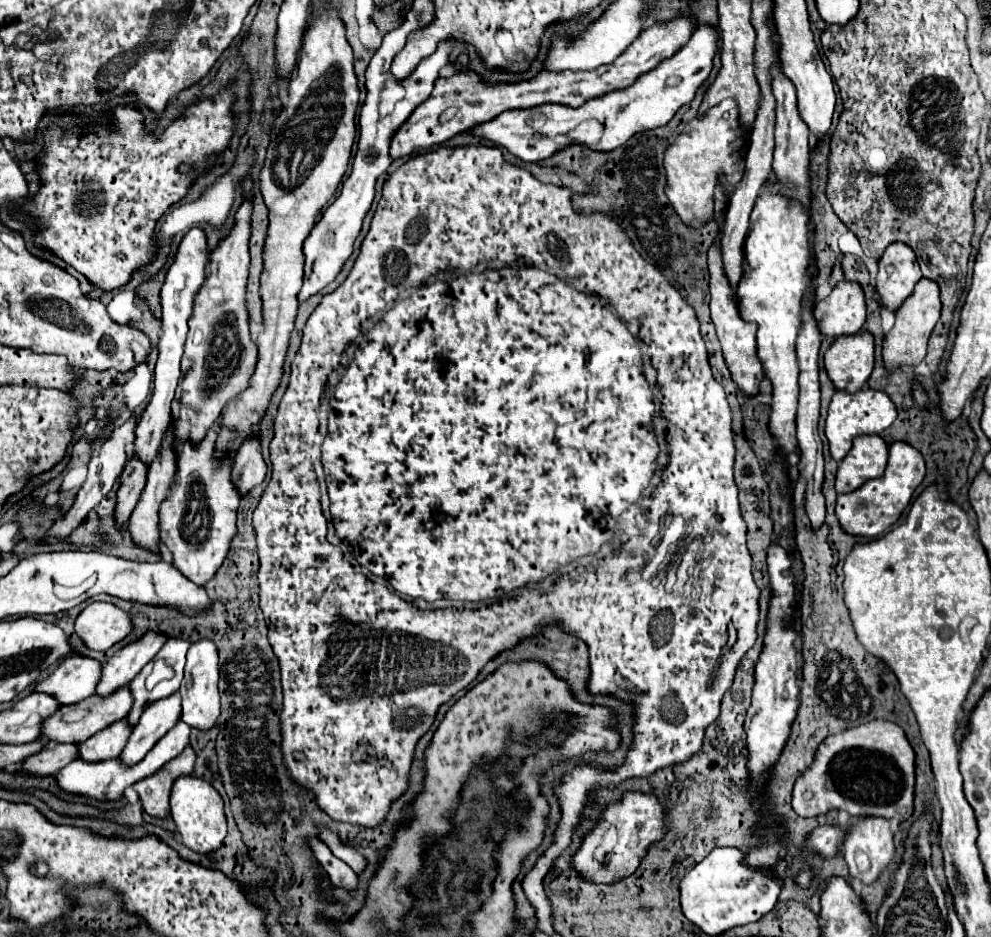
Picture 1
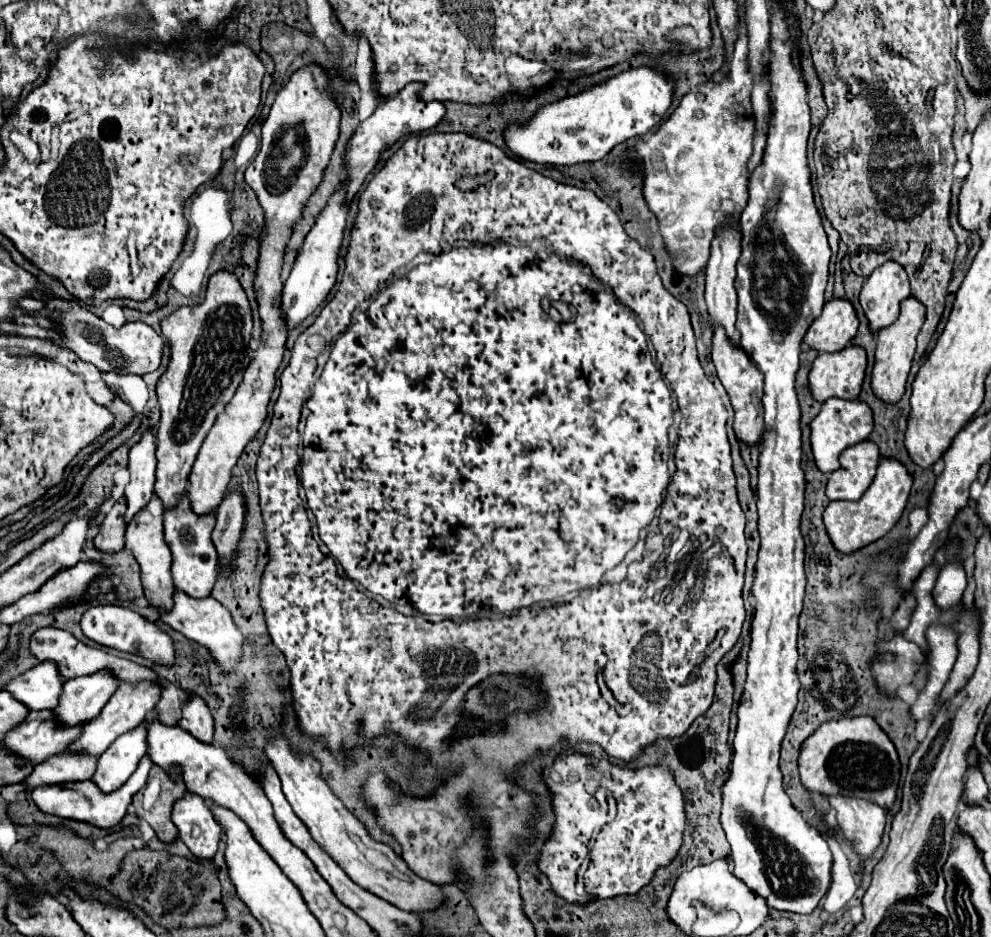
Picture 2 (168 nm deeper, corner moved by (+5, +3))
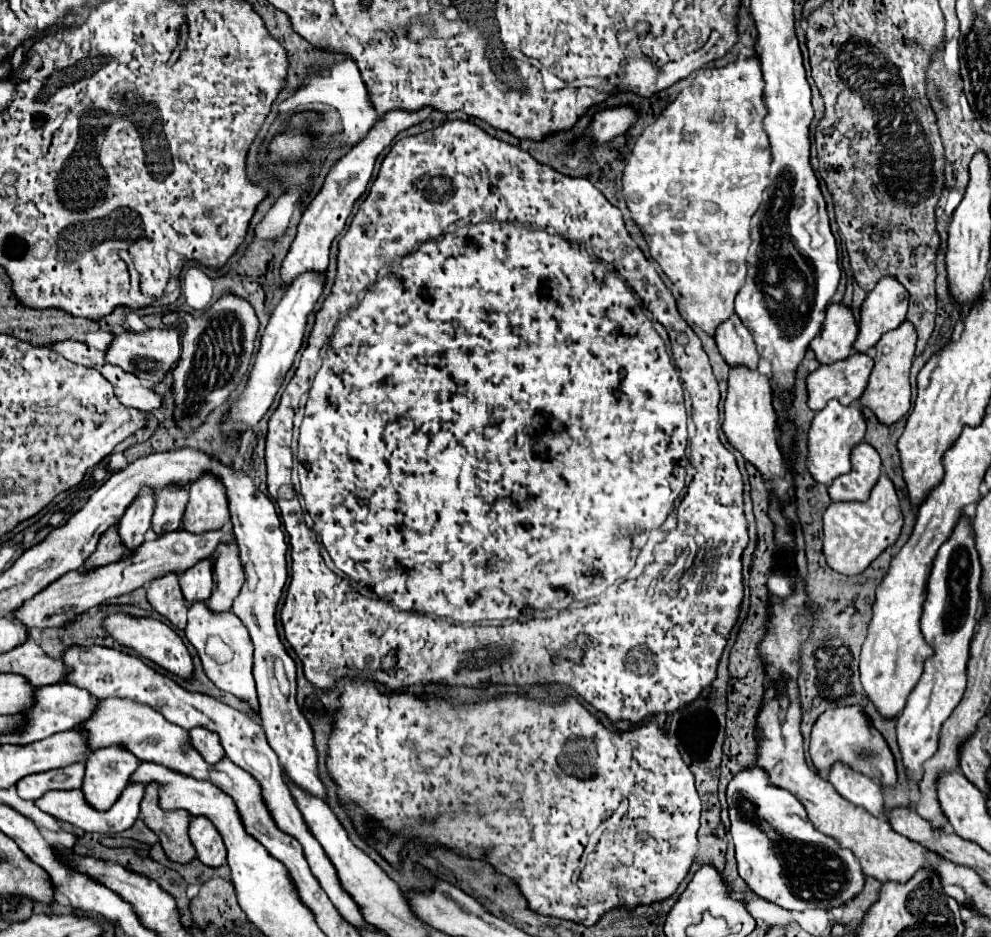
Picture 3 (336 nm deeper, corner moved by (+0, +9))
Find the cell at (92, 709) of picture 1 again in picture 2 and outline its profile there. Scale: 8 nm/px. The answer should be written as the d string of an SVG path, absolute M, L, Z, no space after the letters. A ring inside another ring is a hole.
M39 710L29 712L9 736L5 736L5 750L15 752L17 756L23 756L31 762L47 760L49 756L65 752L67 744L77 738L81 732L79 726L75 728L57 728L53 724L53 712L51 710Z

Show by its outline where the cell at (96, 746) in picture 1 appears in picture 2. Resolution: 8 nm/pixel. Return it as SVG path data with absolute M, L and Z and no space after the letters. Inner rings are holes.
M61 752L35 764L33 772L23 780L23 784L33 790L37 786L61 786L69 782L83 782L93 776L95 768L97 758L89 754L81 756L73 752Z

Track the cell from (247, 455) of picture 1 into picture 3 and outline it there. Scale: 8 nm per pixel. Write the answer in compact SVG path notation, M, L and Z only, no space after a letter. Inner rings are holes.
M222 542L216 548L214 554L214 580L216 588L212 590L212 596L208 598L208 606L214 612L224 612L230 610L234 598L238 596L242 582L244 582L244 570L242 570L242 560L238 554L238 544L232 542Z

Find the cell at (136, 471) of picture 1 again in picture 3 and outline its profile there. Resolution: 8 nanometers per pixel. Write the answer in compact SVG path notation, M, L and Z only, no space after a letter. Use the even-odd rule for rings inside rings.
M116 524L110 530L106 530L106 534L102 534L96 552L86 562L86 568L94 568L94 566L104 566L104 564L116 562L118 558L124 556L124 552L126 552L126 546L122 544L122 538L118 534L118 524Z

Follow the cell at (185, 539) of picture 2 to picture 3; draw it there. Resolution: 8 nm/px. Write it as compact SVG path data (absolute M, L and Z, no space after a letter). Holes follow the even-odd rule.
M204 558L180 574L180 588L188 602L210 598L212 586L214 586L212 568L214 568L212 560Z

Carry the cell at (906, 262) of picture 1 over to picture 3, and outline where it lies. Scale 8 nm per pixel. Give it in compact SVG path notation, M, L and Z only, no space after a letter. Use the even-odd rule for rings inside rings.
M892 276L882 278L872 292L866 294L860 314L860 332L854 342L858 352L868 352L882 334L900 326L908 312L908 290Z

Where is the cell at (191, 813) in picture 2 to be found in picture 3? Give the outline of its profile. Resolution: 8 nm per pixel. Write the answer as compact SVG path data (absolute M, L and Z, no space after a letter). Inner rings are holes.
M206 816L192 818L188 832L200 862L204 862L206 866L220 866L226 860L226 848L222 836Z

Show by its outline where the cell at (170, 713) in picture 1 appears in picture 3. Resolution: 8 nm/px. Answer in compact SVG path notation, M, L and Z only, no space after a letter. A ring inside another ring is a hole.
M108 746L96 750L86 760L86 776L82 790L86 800L96 810L106 810L118 800L130 776L136 772L140 758L136 758L124 746Z

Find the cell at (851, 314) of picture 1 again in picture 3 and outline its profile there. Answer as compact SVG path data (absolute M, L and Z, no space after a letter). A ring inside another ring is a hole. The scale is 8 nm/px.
M844 304L826 306L826 320L820 334L810 342L816 358L822 364L832 364L848 358L854 352L854 340L858 336L858 326L854 314Z

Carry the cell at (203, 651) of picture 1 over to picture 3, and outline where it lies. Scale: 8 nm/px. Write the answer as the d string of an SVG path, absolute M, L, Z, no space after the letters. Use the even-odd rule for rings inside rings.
M196 726L190 730L190 738L194 742L194 748L198 748L198 752L204 754L206 762L214 764L214 762L218 762L218 758L224 756L224 748L220 746L220 738L216 732Z

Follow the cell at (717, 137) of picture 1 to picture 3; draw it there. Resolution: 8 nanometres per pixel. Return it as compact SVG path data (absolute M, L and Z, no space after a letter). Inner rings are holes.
M750 56L744 60L738 60L730 66L722 68L710 68L702 74L696 76L694 84L686 86L672 104L668 104L662 114L656 118L654 124L650 124L634 142L632 154L628 158L628 164L624 168L622 184L624 184L624 198L628 204L628 210L632 212L634 222L640 226L648 246L650 246L650 256L660 264L662 272L672 280L674 288L678 290L682 302L686 304L686 312L690 320L694 320L702 330L714 336L714 330L720 322L730 318L730 312L734 312L734 298L738 290L742 288L744 276L746 276L746 254L750 246L750 218L754 210L758 210L762 202L762 192L770 184L768 180L768 166L770 166L770 144L766 138L766 132L762 128L762 120L766 116L766 108L762 106L762 72L760 72L760 62L758 56Z

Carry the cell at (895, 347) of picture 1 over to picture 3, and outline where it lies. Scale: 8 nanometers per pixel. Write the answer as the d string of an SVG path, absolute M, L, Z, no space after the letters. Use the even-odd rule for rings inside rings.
M904 320L896 330L886 332L878 344L876 344L876 356L874 356L874 368L870 374L870 382L860 398L862 406L868 406L880 422L892 424L894 420L900 420L910 410L910 366L914 358L916 348L916 330L914 326Z

